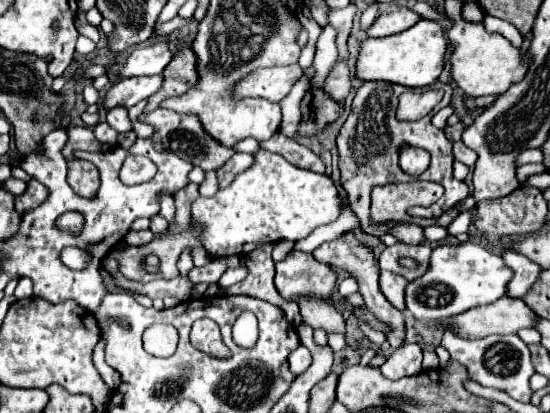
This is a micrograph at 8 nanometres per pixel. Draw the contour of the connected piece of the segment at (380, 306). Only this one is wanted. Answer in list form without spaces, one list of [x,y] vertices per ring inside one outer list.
[[[348,231],[346,235],[338,237],[338,239],[334,239],[334,241],[322,243],[318,249],[312,251],[312,255],[314,255],[318,261],[328,263],[328,265],[332,265],[332,267],[344,267],[346,271],[350,271],[350,273],[358,279],[358,283],[360,283],[360,293],[362,293],[362,297],[364,297],[366,307],[376,315],[376,319],[380,319],[384,325],[390,327],[390,331],[386,333],[386,341],[392,345],[392,349],[402,347],[402,345],[404,345],[404,339],[406,339],[404,315],[402,315],[402,311],[398,311],[396,307],[392,307],[392,305],[386,301],[386,297],[382,295],[382,291],[380,291],[380,287],[378,287],[378,273],[380,273],[380,271],[378,271],[378,267],[376,267],[376,263],[374,263],[374,255],[372,255],[372,251],[370,251],[370,247],[362,245],[362,243]]]

